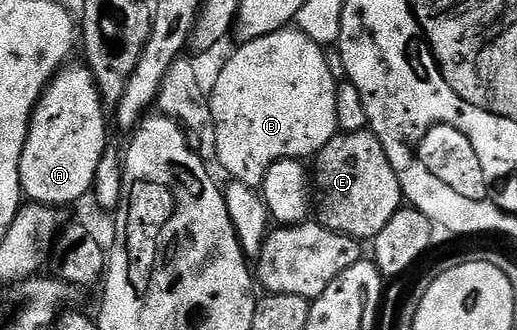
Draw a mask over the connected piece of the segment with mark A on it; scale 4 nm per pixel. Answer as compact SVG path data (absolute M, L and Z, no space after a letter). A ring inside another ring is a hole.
M73 66L62 67L42 91L41 100L33 110L19 165L24 198L54 209L77 203L92 192L95 169L99 169L99 157L103 157L107 146L107 112L101 104L97 82L88 66Z

